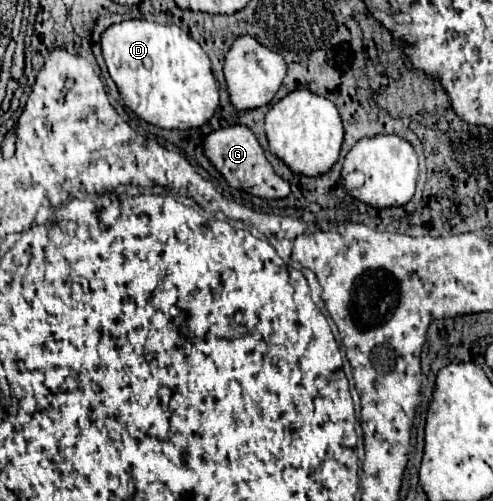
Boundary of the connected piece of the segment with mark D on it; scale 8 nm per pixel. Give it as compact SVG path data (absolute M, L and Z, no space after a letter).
M125 20L109 26L101 36L103 58L107 62L109 74L119 88L119 94L141 120L159 126L159 128L175 128L175 130L191 130L207 124L215 110L219 108L219 84L211 70L211 60L205 50L177 24L157 24L147 20Z

